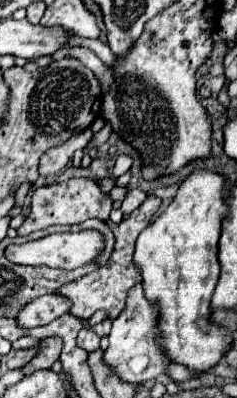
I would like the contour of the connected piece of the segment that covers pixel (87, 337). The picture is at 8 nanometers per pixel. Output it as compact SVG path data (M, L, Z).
M81 330L79 332L79 336L77 336L77 344L83 348L83 350L87 350L87 352L93 352L93 350L97 350L99 348L99 336L97 334L93 334L91 330Z

